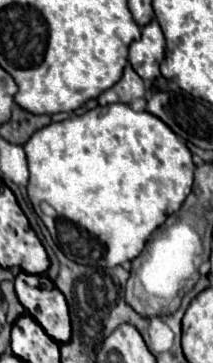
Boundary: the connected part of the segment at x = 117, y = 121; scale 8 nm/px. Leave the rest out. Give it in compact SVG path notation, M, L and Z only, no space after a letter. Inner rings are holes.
M127 104L97 106L81 116L51 122L37 130L23 148L29 164L27 196L37 216L47 226L61 252L83 266L109 268L137 258L151 232L181 208L193 186L195 164L189 148L179 142L173 130L157 120L157 116L135 112ZM43 202L55 210L55 218L41 212Z

